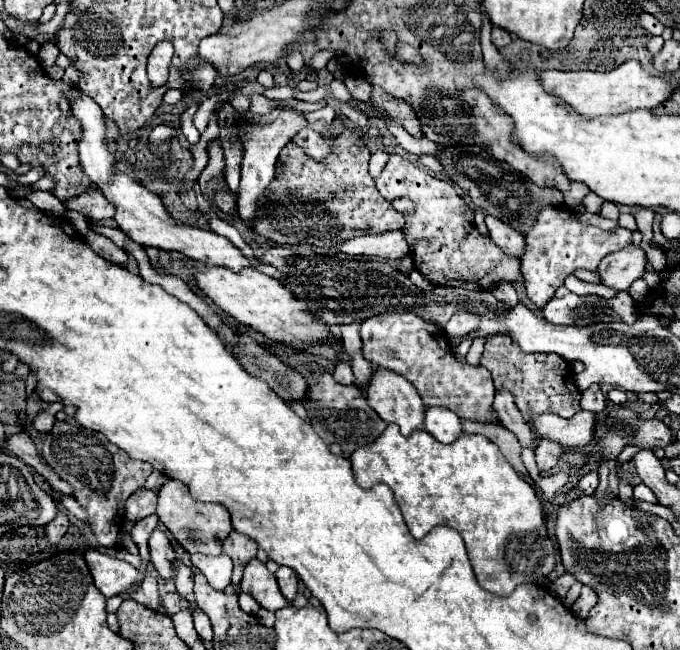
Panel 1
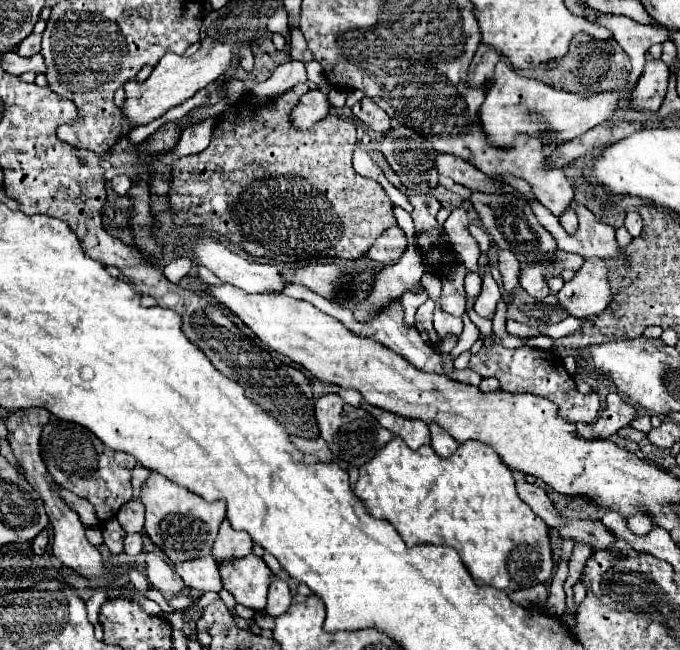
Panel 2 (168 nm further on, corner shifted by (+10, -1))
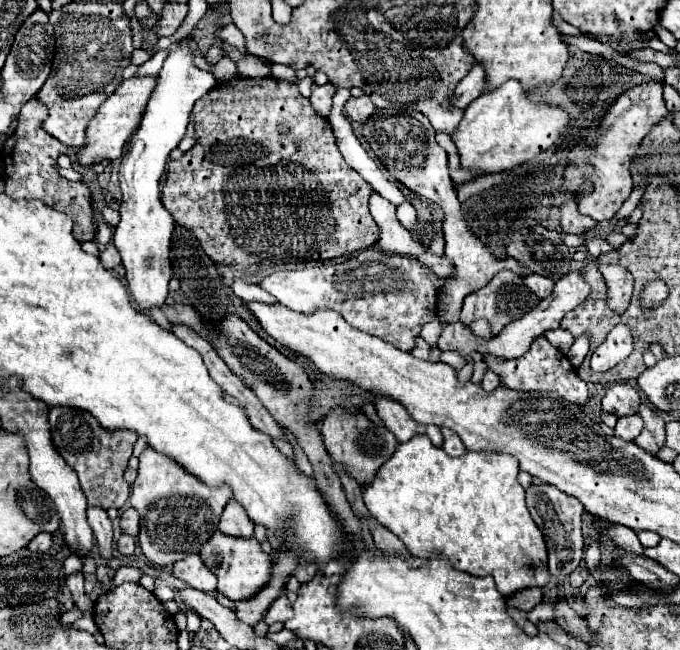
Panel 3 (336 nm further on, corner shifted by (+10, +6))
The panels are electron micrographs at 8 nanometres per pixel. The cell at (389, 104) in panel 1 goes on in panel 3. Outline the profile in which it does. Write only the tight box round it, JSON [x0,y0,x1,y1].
[344,95,376,123]

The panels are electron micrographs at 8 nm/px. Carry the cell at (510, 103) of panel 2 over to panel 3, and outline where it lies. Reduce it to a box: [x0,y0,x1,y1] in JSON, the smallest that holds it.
[452,79,572,173]

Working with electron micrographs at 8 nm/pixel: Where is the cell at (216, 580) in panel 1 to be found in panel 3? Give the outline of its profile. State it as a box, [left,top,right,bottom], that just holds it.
[174,553,216,591]

